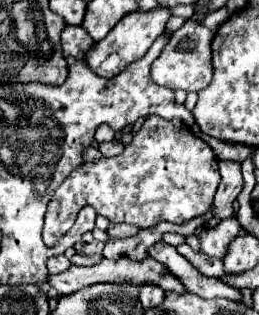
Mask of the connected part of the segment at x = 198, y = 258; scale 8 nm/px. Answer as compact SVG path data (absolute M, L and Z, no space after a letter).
M187 243L177 245L177 251L179 251L191 265L195 265L201 273L205 273L205 275L219 277L219 275L223 273L223 261L213 259L213 257L209 257L209 255L205 255L205 253L195 253Z

